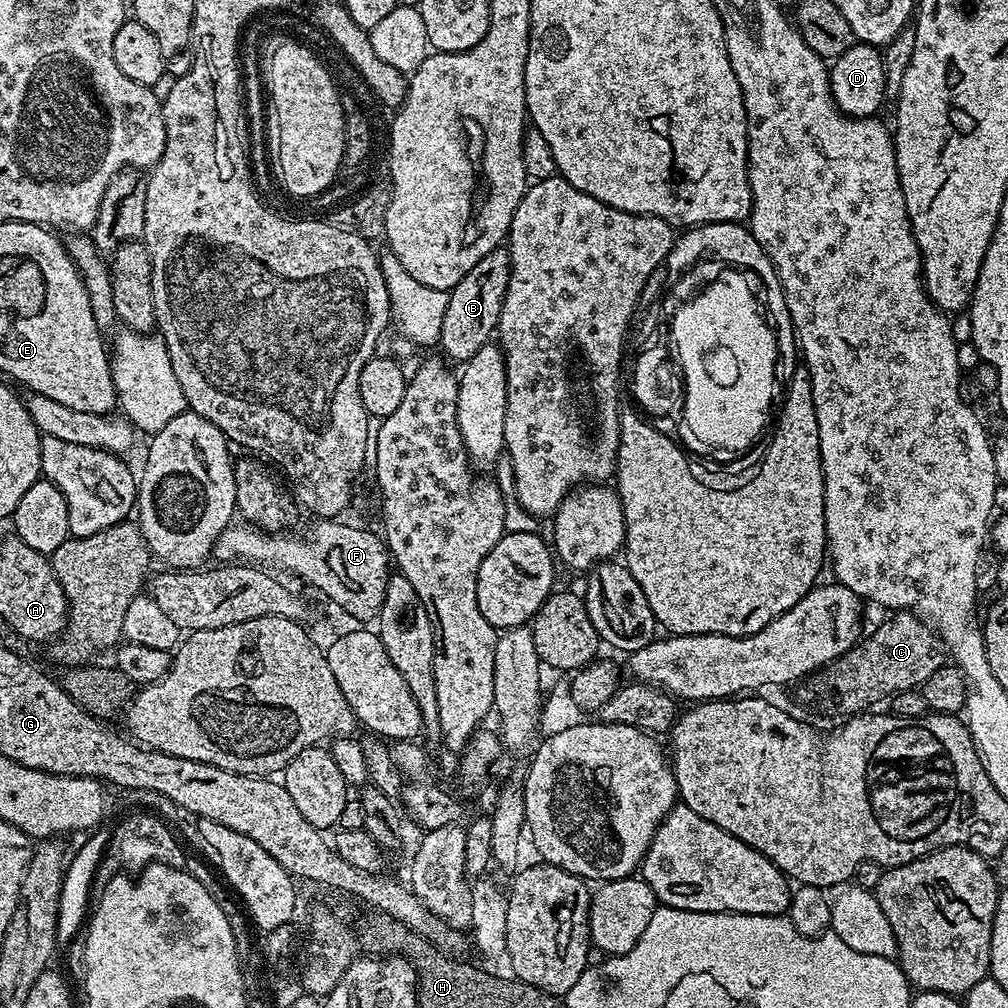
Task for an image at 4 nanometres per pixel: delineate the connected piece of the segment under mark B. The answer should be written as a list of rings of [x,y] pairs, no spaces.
[[[507,247],[495,248],[474,266],[474,270],[470,270],[470,274],[466,274],[466,278],[462,278],[462,282],[458,282],[448,292],[438,348],[445,352],[443,355],[449,361],[469,360],[474,354],[478,354],[481,346],[493,339],[500,322],[502,302],[508,289],[508,269],[511,266]]]

